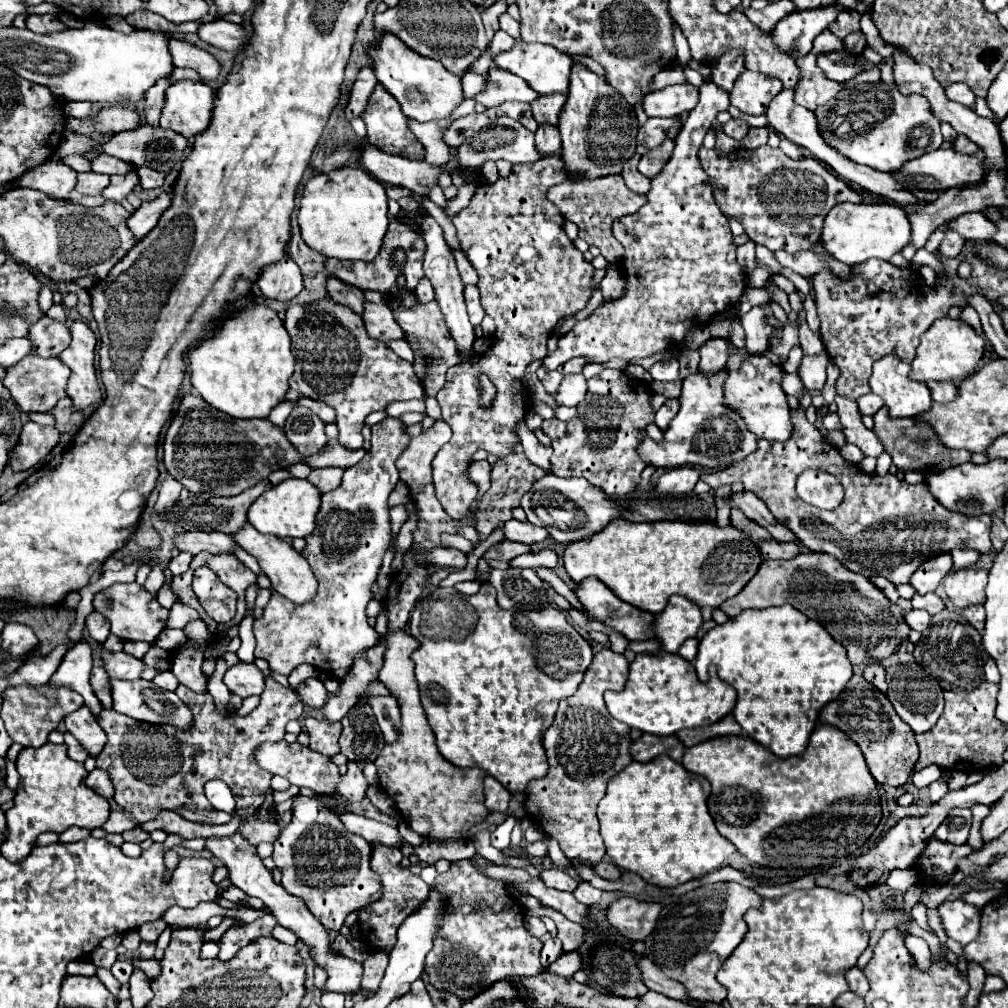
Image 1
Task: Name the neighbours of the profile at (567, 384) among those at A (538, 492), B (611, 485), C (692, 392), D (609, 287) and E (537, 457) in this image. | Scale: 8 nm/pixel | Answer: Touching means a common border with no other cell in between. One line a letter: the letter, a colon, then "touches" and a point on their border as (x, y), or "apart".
A: apart
B: touches (585, 394)
C: apart
D: apart
E: apart

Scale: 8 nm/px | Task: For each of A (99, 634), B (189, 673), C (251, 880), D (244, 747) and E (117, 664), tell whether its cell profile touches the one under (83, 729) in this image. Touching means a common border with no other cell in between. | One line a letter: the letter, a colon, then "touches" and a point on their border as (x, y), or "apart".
A: apart
B: apart
C: apart
D: touches (105, 735)
E: apart

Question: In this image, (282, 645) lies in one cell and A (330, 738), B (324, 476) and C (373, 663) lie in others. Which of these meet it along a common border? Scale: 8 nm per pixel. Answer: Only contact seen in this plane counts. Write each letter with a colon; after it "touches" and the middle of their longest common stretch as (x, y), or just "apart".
A: apart
B: touches (335, 488)
C: touches (358, 654)

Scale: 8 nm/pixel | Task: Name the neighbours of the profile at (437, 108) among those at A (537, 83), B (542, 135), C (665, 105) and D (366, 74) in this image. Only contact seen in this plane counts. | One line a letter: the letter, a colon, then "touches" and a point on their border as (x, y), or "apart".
A: apart
B: apart
C: apart
D: touches (374, 73)

